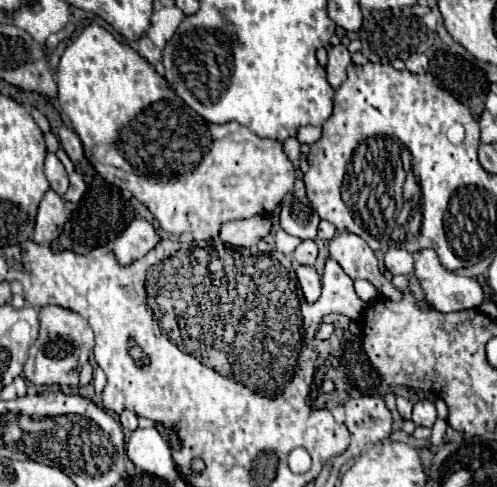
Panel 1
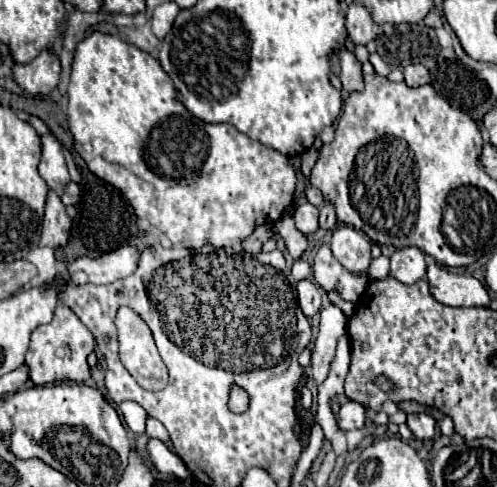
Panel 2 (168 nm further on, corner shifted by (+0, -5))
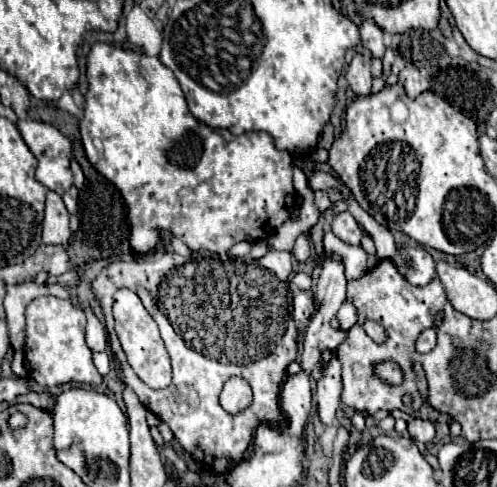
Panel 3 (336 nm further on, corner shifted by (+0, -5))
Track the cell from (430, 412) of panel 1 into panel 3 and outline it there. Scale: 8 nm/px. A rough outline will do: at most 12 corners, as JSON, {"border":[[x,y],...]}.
{"border":[[408,421],[408,433],[414,441],[434,439],[432,421]]}

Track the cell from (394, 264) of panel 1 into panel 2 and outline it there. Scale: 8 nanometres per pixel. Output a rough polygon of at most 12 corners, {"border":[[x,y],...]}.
{"border":[[416,247],[396,249],[390,275],[416,283],[426,273],[424,253]]}

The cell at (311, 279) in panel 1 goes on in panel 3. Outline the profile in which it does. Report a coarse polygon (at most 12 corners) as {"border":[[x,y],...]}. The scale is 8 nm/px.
{"border":[[308,291],[294,295],[294,321],[308,325],[314,315],[314,299]]}

